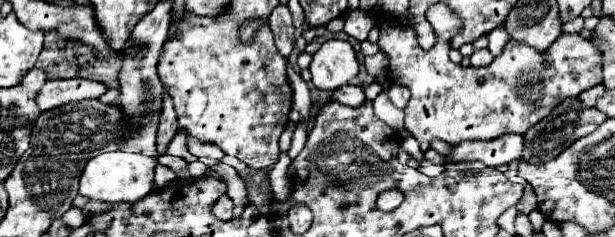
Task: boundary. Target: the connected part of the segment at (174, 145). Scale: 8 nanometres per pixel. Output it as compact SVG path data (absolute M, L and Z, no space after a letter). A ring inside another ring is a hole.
M178 131L178 133L174 135L174 141L170 141L170 143L168 143L166 155L182 157L182 159L186 159L188 163L196 161L196 157L194 157L194 155L190 155L190 151L188 151L188 147L186 147L186 141L188 141L188 133L186 133L186 131Z

